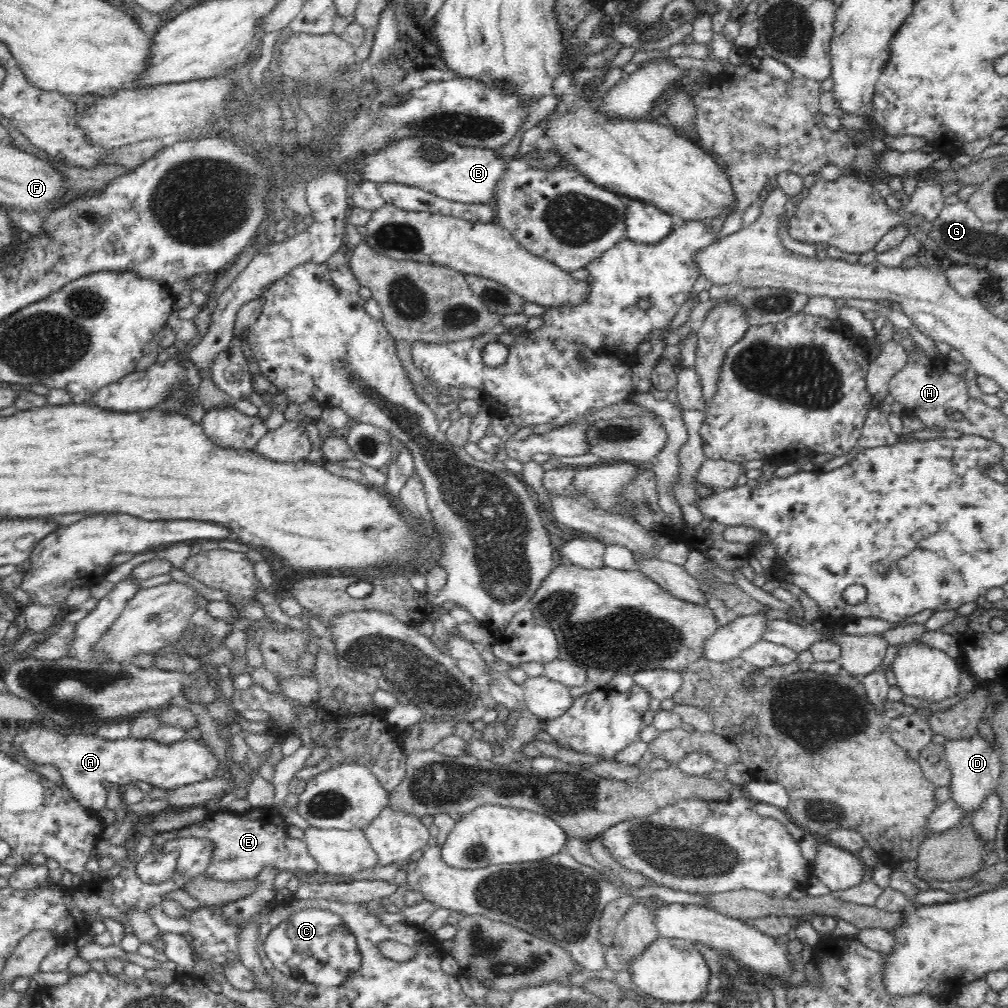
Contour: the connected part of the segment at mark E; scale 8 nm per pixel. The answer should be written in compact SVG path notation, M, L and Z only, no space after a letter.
M274 807L252 808L244 815L232 814L229 811L209 811L204 820L180 830L168 831L152 837L156 846L179 838L196 837L212 841L212 860L203 873L208 878L224 882L254 879L264 868L273 866L277 872L303 870L312 873L318 871L318 863L308 853L304 839L288 835L289 824Z

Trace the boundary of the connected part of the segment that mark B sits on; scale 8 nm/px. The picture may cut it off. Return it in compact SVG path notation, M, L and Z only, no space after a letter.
M410 136L392 140L386 148L374 152L366 159L362 179L376 184L394 182L414 186L454 202L493 203L497 185L508 172L511 159L502 159L496 150L484 147L462 146L451 140L430 136Z

